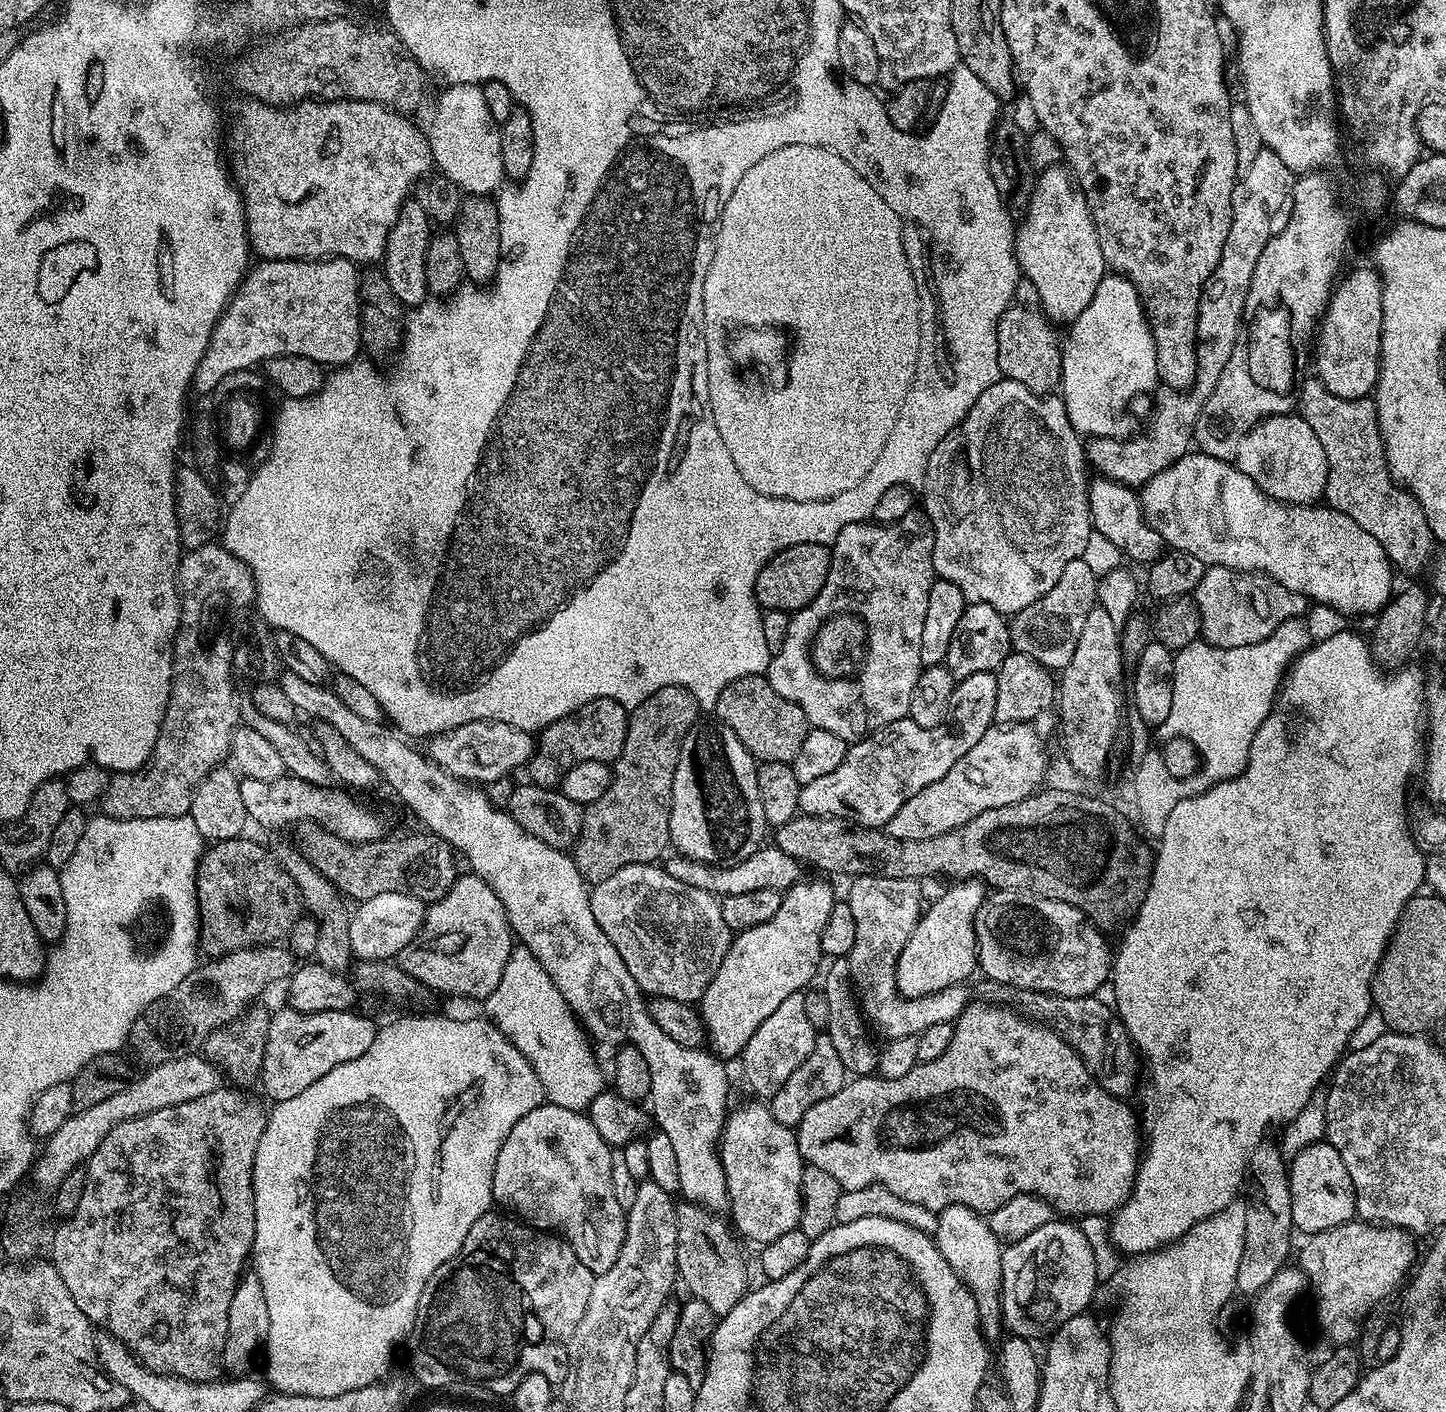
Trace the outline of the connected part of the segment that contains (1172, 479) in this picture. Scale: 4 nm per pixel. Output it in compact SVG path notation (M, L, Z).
M1190 450L1185 456L1178 458L1170 466L1166 466L1166 470L1162 470L1162 474L1154 474L1154 478L1150 478L1142 485L1138 495L1140 504L1144 508L1144 517L1152 525L1152 529L1158 534L1162 534L1165 545L1172 550L1194 554L1194 558L1198 558L1205 566L1233 568L1236 572L1261 573L1274 578L1278 582L1282 582L1282 586L1307 596L1309 601L1317 604L1329 604L1330 607L1339 609L1340 612L1351 614L1352 616L1354 614L1356 616L1370 615L1369 617L1371 617L1373 614L1378 614L1388 605L1389 600L1394 595L1394 587L1392 588L1394 569L1388 560L1386 550L1380 545L1378 538L1374 538L1374 534L1366 534L1366 530L1362 530L1362 526L1358 526L1358 522L1354 522L1354 518L1350 518L1350 514L1342 514L1338 509L1327 506L1316 508L1320 506L1289 504L1275 500L1272 496L1267 496L1254 481L1246 478L1246 474L1242 474L1242 470L1237 468L1235 463L1221 460L1219 456L1208 456L1205 452Z

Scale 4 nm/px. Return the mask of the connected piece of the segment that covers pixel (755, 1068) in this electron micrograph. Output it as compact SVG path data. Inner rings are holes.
M804 992L790 994L790 998L786 998L786 1002L782 1002L782 1006L778 1006L778 1010L774 1010L774 1014L770 1014L770 1018L766 1018L766 1022L762 1022L762 1026L758 1026L758 1030L754 1030L754 1038L750 1038L750 1042L746 1042L742 1053L744 1076L748 1079L749 1086L760 1095L757 1097L771 1098L779 1090L786 1082L786 1078L790 1078L790 1074L793 1074L794 1070L798 1070L798 1066L802 1066L802 1062L806 1062L810 1050L814 1050L817 1035L818 1029L810 1022L810 1018L806 1018Z

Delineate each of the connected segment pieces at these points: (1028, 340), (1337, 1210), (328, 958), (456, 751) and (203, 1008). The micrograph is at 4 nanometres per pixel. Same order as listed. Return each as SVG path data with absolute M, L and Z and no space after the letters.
M1021 278L1014 290L1014 298L1010 306L1004 311L996 327L998 366L1001 377L1005 380L1022 382L1022 386L1026 386L1026 390L1031 392L1055 393L1061 387L1060 358L1062 355L1062 340L1061 337L1056 337L1056 331L1058 331L1057 325L1044 313L1044 307L1038 298L1038 290L1034 290L1034 282Z
M1319 1142L1306 1146L1290 1160L1287 1171L1292 1191L1292 1227L1297 1233L1325 1232L1356 1216L1354 1186L1350 1182L1350 1174L1346 1174L1346 1162L1342 1162L1332 1144Z
M290 850L282 856L282 863L286 874L296 883L296 889L300 891L300 903L306 909L307 915L317 921L318 944L315 963L326 966L331 972L347 973L354 963L354 955L350 944L350 920L349 913L344 913L345 897L330 881L315 869L296 850Z
M497 720L460 723L454 730L431 737L427 744L426 755L439 768L445 768L451 776L462 781L475 782L480 786L488 786L484 784L492 784L510 775L515 768L523 769L536 750L533 733L523 732L520 728Z
M282 944L261 945L254 948L228 953L215 957L197 965L194 971L186 976L182 983L174 988L168 995L154 1001L142 1015L134 1022L128 1035L127 1047L133 1048L137 1058L144 1066L152 1067L162 1062L173 1061L174 1058L195 1055L204 1045L207 1036L218 1027L231 1025L241 1017L247 1008L268 986L283 983L296 968L296 959L290 949Z

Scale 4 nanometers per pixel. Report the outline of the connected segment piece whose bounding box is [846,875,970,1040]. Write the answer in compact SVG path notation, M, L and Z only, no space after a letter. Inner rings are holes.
M869 875L855 877L849 884L852 885L848 888L846 902L850 906L850 911L854 913L854 922L858 922L858 930L854 937L854 950L850 950L847 958L850 964L852 983L867 1023L873 1029L876 1027L884 1035L884 1038L893 1040L907 1036L919 1036L921 1032L930 1030L930 1026L952 1024L956 1021L970 1003L967 983L946 986L946 990L938 990L934 994L913 1000L902 996L900 991L896 989L896 967L902 954L902 946L906 946L910 934L914 934L914 926L920 921L922 915L919 883L906 878Z

